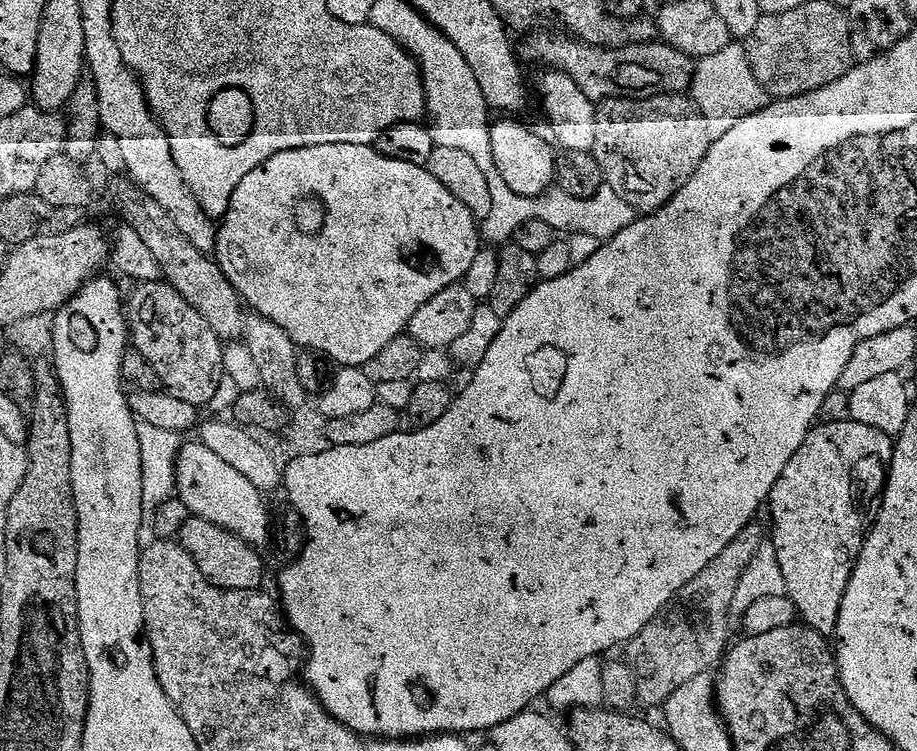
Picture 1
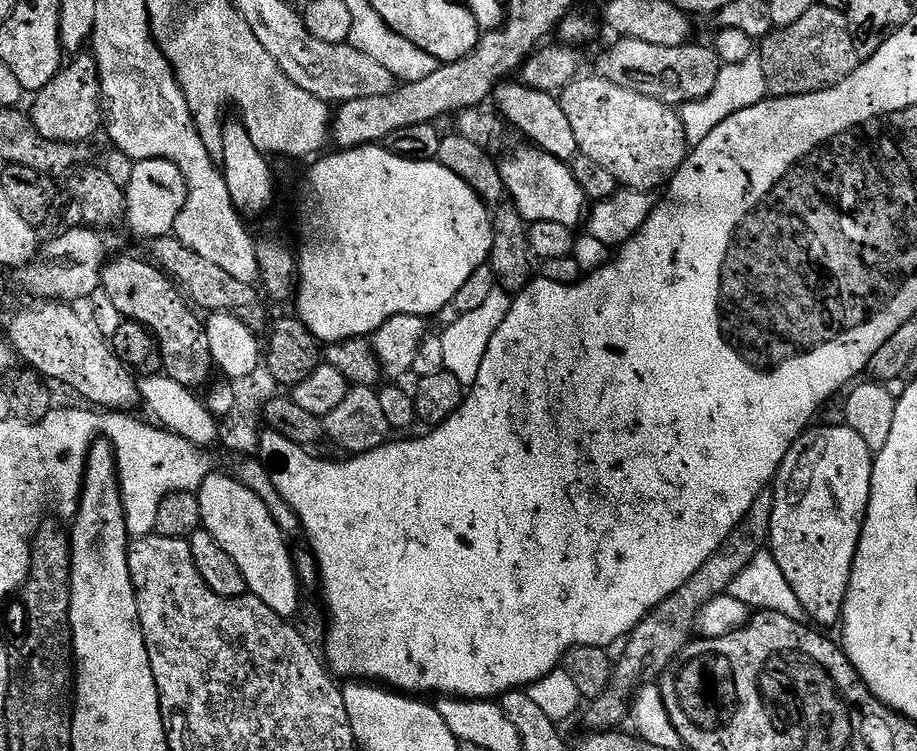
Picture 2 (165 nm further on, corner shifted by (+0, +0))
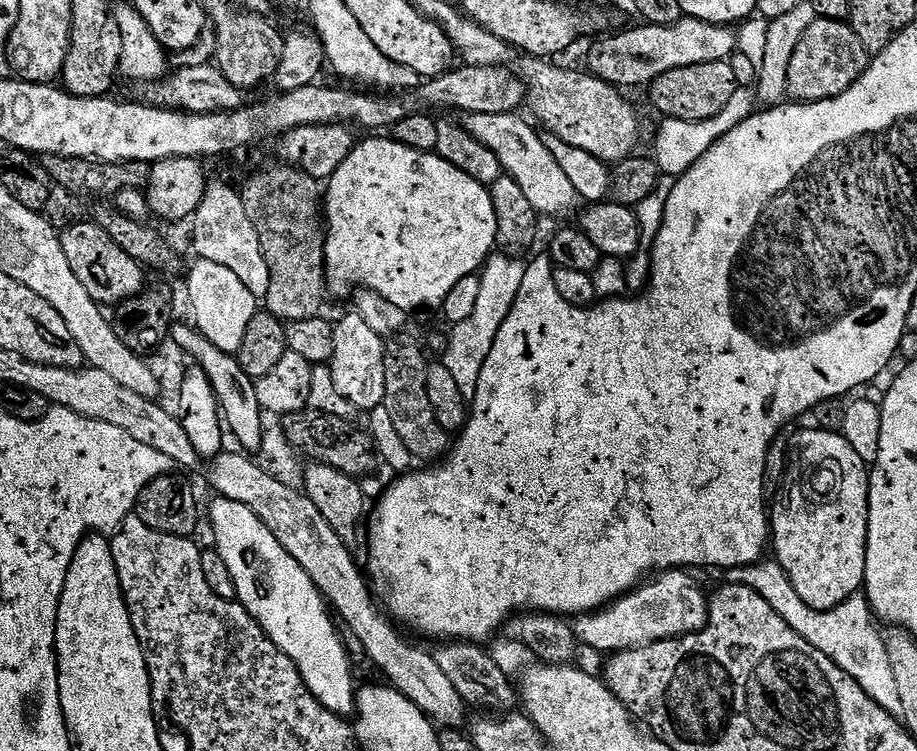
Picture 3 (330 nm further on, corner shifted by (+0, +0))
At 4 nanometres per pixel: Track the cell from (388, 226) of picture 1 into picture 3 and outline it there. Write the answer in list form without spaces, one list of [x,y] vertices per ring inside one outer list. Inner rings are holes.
[[[391,138],[368,139],[372,140],[361,139],[346,158],[346,162],[342,162],[342,166],[338,166],[335,174],[326,181],[327,291],[333,297],[334,295],[344,296],[351,288],[356,287],[360,290],[377,292],[382,298],[386,298],[386,302],[398,306],[409,314],[424,312],[427,308],[443,309],[446,294],[450,294],[450,290],[454,290],[454,286],[458,286],[458,282],[462,282],[462,278],[477,275],[485,267],[484,259],[496,248],[496,219],[494,218],[494,202],[491,191],[474,178],[470,178],[470,174],[462,174],[462,170],[458,170],[458,166],[450,166],[450,162],[446,162],[435,152],[410,150],[410,146],[402,146],[397,140]]]

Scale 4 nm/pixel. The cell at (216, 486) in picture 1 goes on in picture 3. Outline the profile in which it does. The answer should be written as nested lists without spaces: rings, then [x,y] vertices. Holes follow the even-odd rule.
[[[216,496],[213,501],[212,509],[209,512],[207,509],[206,516],[207,519],[208,516],[212,519],[212,532],[216,535],[214,551],[220,555],[222,562],[226,562],[226,567],[234,578],[236,600],[259,622],[274,646],[278,646],[278,650],[282,650],[282,654],[286,654],[286,658],[290,658],[294,666],[298,666],[298,674],[302,674],[310,694],[314,694],[314,698],[318,698],[318,702],[326,706],[326,710],[345,718],[351,717],[356,711],[358,691],[357,685],[352,685],[352,661],[348,659],[348,652],[344,649],[337,621],[314,582],[310,582],[310,574],[306,574],[306,570],[302,570],[302,566],[298,566],[298,562],[294,562],[290,554],[286,554],[282,542],[274,538],[262,518],[258,518],[258,514],[250,510],[250,506],[242,506],[242,502],[228,500],[224,496]]]

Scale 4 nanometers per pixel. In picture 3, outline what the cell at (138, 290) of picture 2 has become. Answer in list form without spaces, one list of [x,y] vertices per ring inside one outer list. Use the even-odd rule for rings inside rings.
[[[85,222],[75,224],[60,232],[62,250],[66,254],[66,262],[70,262],[70,270],[78,274],[78,282],[86,286],[86,294],[94,298],[101,306],[119,306],[124,301],[134,298],[145,291],[145,269],[99,223]]]

